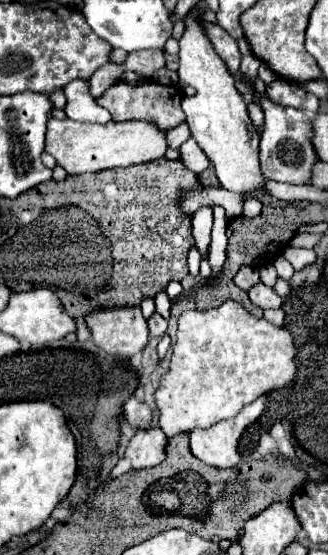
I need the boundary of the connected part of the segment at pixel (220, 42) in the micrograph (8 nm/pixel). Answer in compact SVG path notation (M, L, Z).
M202 22L204 24L204 28L206 28L206 32L208 32L208 38L212 40L212 44L214 44L214 50L222 56L222 60L228 64L228 70L234 74L234 76L238 76L238 78L242 78L240 74L238 74L238 66L240 66L240 60L242 60L242 54L240 54L240 50L238 50L238 42L232 38L232 36L228 36L228 32L224 32L218 24L210 24L210 22Z

